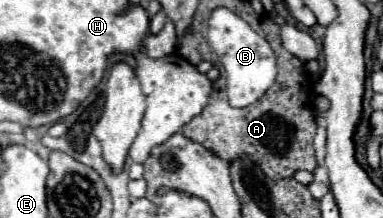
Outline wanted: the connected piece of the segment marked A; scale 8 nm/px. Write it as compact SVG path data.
M297 57L277 59L279 75L271 89L253 105L233 109L225 99L223 77L215 85L215 101L209 101L205 111L191 119L181 133L191 141L201 143L213 155L223 161L235 161L239 157L251 159L263 169L269 179L287 179L295 171L313 171L317 167L313 137L315 137L315 111L313 111L313 81L305 69L305 63Z

